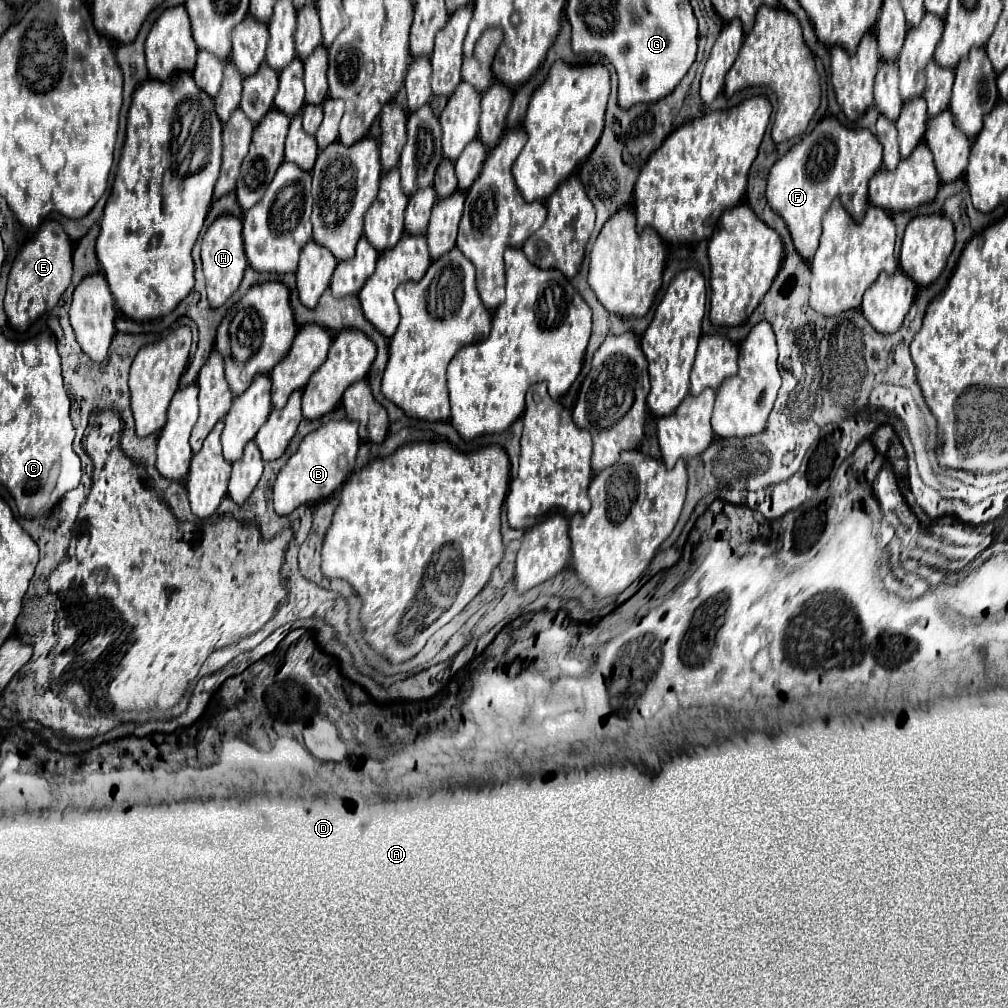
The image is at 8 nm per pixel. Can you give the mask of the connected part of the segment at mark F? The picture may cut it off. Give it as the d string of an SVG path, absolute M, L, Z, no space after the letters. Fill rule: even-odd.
M835 117L821 119L817 127L809 135L803 137L801 143L793 145L787 151L787 155L775 161L775 165L769 171L769 179L767 179L767 201L771 209L777 211L787 221L793 243L805 261L809 261L813 253L817 251L819 237L821 237L821 219L825 211L829 209L831 201L835 197L841 197L841 201L845 203L845 209L851 215L861 217L867 209L867 183L871 175L879 169L881 169L881 145L877 137L873 137L867 129L843 127Z

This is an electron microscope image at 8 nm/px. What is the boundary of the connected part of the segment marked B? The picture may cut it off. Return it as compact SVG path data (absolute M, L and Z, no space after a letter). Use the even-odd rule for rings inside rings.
M341 419L329 421L319 429L305 435L299 443L295 455L279 471L275 485L273 485L273 505L277 515L289 515L299 505L313 505L319 499L333 495L347 479L347 473L355 465L355 455L359 449L359 435L357 435L357 421Z

